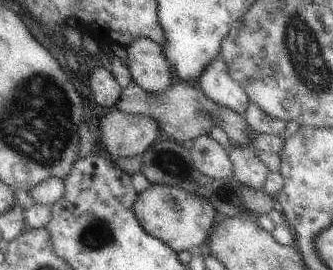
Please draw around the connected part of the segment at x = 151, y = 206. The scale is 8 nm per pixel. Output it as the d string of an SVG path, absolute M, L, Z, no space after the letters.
M160 184L151 185L150 188L137 193L133 209L140 226L176 253L182 250L194 251L205 245L211 230L220 219L216 208L206 198L182 188Z

